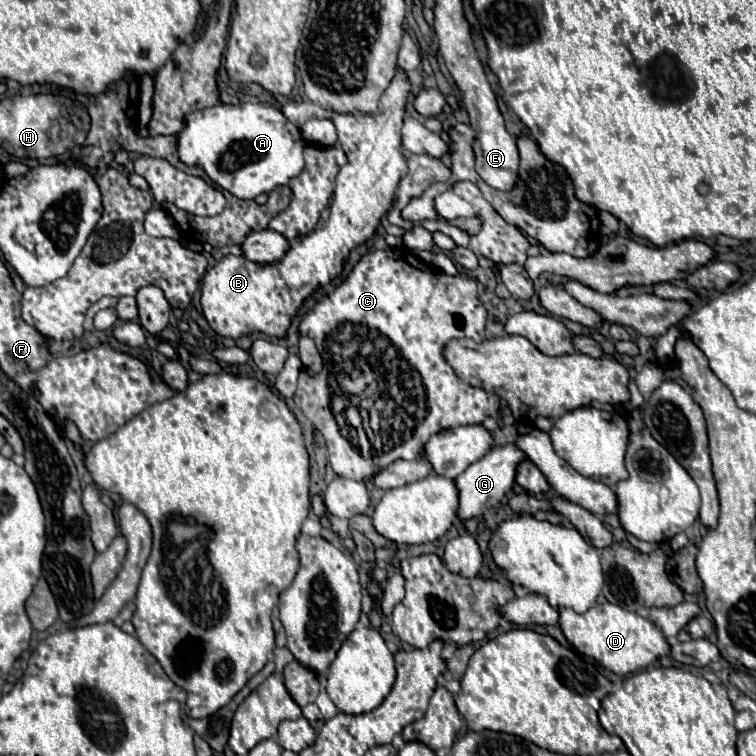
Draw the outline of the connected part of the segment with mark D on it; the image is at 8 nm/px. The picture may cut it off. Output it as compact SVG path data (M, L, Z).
M611 602L595 604L585 614L577 614L571 608L561 608L559 610L559 628L575 650L597 660L603 668L607 668L619 676L639 672L639 670L647 668L653 660L657 660L659 656L665 656L669 652L669 644L663 638L663 634L655 628L655 624L651 624L647 618L641 618L639 614L623 610L621 606L611 604Z

